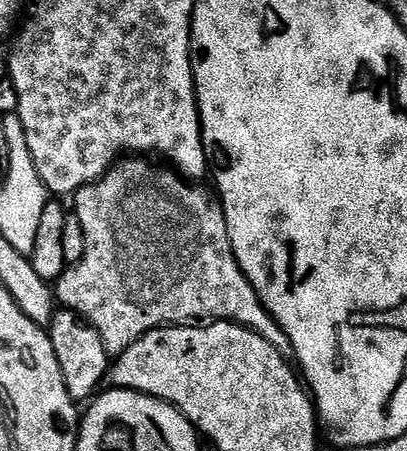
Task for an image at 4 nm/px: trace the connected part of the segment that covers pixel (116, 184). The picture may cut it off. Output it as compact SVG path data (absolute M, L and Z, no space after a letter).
M123 157L116 162L115 166L109 168L107 172L103 174L101 178L99 178L96 183L90 183L89 185L85 185L79 191L76 191L73 196L73 202L75 202L75 211L73 207L73 215L74 218L79 219L81 221L81 229L85 233L85 253L81 257L81 261L79 263L72 263L68 266L67 270L64 271L63 275L57 281L57 299L60 304L66 310L75 311L78 313L83 320L85 320L88 325L90 325L93 329L97 329L97 333L101 333L101 341L105 345L105 349L107 350L108 356L114 357L116 355L120 355L121 353L125 353L125 349L129 349L129 345L133 345L133 341L137 341L143 335L148 335L151 331L155 331L158 327L170 327L172 325L191 325L196 321L222 321L225 323L240 323L242 327L248 327L250 331L253 333L257 333L261 337L265 337L265 341L269 341L269 345L271 347L276 347L280 353L284 355L284 357L294 356L295 350L293 349L293 345L289 341L289 337L279 328L279 322L276 319L271 317L271 314L265 309L265 305L260 299L257 297L257 293L253 289L253 285L251 282L247 280L245 277L245 273L239 268L239 262L237 261L237 257L233 253L233 245L229 241L229 229L227 228L227 222L225 221L225 217L223 216L223 204L219 202L218 198L210 190L206 191L205 188L199 187L203 185L196 185L194 182L188 181L183 178L182 175L179 174L178 171L172 169L167 165L160 165L158 162L152 161L147 157Z

